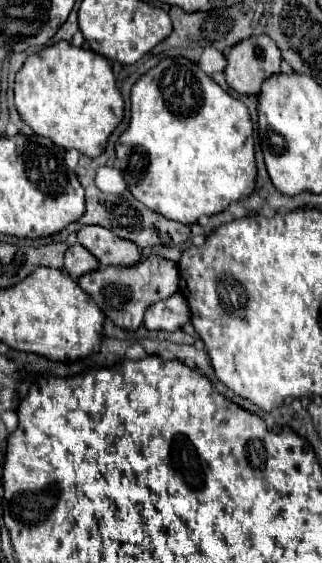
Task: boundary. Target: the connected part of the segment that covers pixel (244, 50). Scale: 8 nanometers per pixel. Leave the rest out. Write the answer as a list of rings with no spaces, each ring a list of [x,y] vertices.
[[[268,36],[240,40],[226,54],[226,82],[240,94],[256,94],[262,80],[280,72],[280,50]]]

